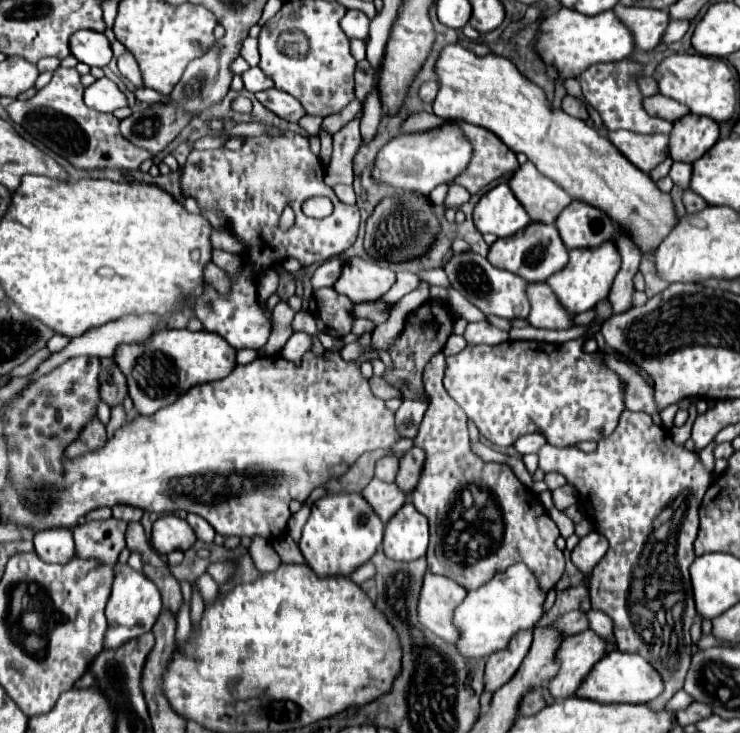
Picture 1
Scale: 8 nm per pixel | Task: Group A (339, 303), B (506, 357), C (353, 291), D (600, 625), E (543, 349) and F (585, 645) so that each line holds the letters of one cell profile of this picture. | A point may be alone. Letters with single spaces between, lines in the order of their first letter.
A
B E
C
D
F

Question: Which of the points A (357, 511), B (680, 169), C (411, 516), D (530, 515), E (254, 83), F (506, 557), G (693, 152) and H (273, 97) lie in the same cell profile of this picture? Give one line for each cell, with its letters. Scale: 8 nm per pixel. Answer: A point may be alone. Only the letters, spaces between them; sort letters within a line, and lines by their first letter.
A
B
C
D F
E
G
H

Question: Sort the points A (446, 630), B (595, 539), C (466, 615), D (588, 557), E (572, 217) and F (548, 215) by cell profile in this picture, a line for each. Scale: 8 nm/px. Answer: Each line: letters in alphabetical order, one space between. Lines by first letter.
A
B D
C
E
F

